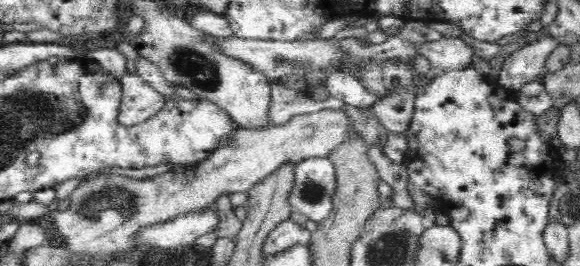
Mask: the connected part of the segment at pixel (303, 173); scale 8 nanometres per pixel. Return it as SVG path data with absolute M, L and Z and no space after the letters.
M314 157L293 166L292 186L287 196L292 211L304 214L308 220L319 226L334 210L334 194L336 192L336 167L328 157Z

